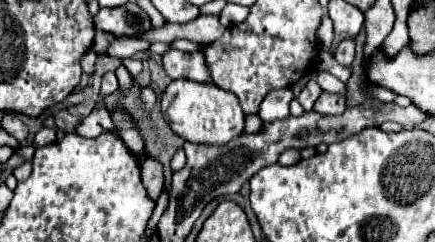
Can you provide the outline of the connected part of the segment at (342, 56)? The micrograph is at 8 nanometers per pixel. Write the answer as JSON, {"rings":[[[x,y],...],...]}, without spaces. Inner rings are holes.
{"rings":[[[341,42],[339,46],[337,46],[337,62],[341,64],[341,66],[351,66],[351,62],[353,62],[353,56],[355,56],[355,42]]]}

